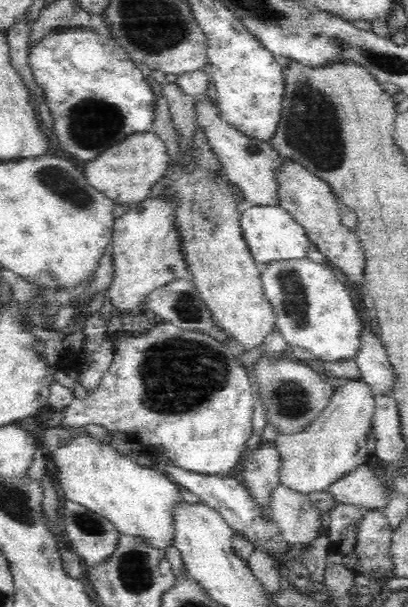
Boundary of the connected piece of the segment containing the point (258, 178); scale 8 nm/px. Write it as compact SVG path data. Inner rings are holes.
M205 97L195 102L197 122L205 127L207 138L213 150L219 155L227 178L232 181L242 194L242 206L247 207L281 207L279 198L279 181L277 173L285 164L285 159L273 148L270 142L247 138L238 132L218 113Z

